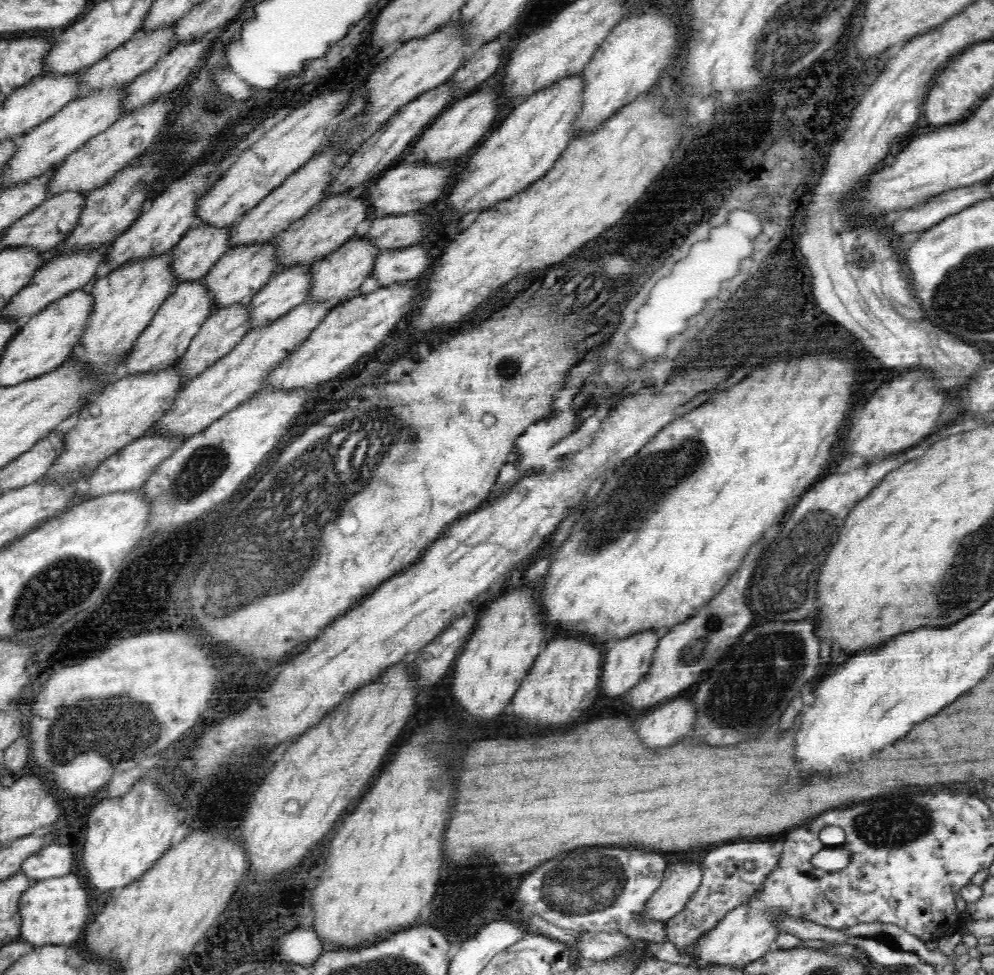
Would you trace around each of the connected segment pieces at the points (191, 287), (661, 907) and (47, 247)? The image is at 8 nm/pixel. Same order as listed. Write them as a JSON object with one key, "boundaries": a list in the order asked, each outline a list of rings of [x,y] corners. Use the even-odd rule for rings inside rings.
{"boundaries":[[[[205,279],[196,282],[182,282],[174,286],[172,294],[161,304],[150,324],[136,340],[135,346],[127,354],[124,368],[127,374],[148,374],[172,366],[190,347],[193,336],[201,329],[204,321],[212,314],[213,298],[205,287]]],[[[688,859],[668,866],[660,888],[644,905],[641,920],[659,920],[667,923],[678,912],[686,908],[686,903],[701,885],[703,869],[700,860]]],[[[60,192],[60,194],[50,197],[41,206],[34,208],[29,214],[6,229],[2,238],[3,246],[7,248],[27,246],[42,253],[52,251],[76,230],[80,214],[84,210],[84,203],[86,203],[86,197],[79,192]]]]}

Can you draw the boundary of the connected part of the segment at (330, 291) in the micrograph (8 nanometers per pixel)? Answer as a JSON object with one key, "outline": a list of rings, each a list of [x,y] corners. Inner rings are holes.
{"outline":[[[368,236],[346,240],[338,250],[330,252],[320,263],[312,265],[311,287],[309,288],[309,300],[315,302],[329,302],[329,304],[341,303],[352,298],[359,292],[364,279],[374,270],[376,255],[380,252]]]}

